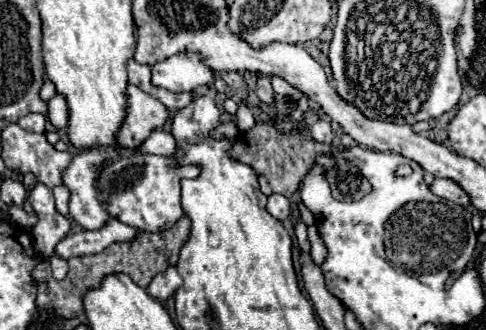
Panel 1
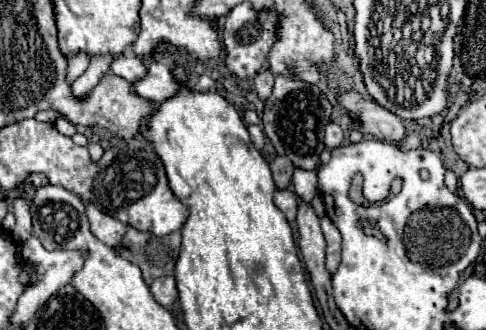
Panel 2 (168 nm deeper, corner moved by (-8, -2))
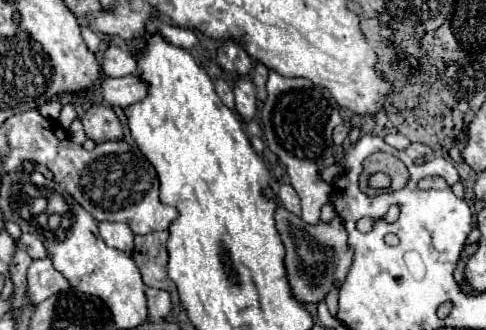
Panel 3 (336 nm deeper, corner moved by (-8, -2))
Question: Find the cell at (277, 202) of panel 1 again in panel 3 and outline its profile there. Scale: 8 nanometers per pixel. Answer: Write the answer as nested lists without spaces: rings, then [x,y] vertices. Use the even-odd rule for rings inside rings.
[[[282,183],[282,185],[278,187],[276,195],[278,195],[280,205],[282,205],[286,211],[290,211],[290,213],[294,213],[294,215],[300,215],[300,197],[296,195],[296,191],[294,191],[294,187],[292,187],[290,183]]]

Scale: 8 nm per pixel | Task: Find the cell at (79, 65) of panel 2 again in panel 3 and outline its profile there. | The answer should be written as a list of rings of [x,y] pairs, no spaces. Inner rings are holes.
[[[82,27],[82,37],[84,37],[84,41],[86,41],[86,45],[88,45],[88,49],[92,51],[92,53],[98,53],[100,51],[100,37],[90,29],[90,27]]]

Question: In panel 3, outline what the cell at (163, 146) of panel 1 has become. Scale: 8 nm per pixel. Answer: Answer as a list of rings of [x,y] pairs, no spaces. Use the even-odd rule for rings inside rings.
[[[100,221],[98,223],[100,235],[106,245],[116,247],[124,253],[132,253],[132,243],[134,243],[134,233],[126,223],[110,223],[110,221]]]

